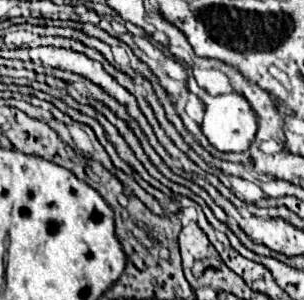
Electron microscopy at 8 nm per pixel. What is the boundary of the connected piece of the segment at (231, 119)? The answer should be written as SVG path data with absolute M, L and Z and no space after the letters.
M187 75L187 79L185 79L185 83L187 83L189 93L197 95L197 97L203 101L203 105L205 105L205 115L203 115L203 121L201 121L201 131L203 131L203 135L209 139L209 143L211 143L217 151L221 151L221 153L229 153L229 151L239 153L239 151L249 149L249 145L253 143L255 133L257 133L257 117L255 117L251 105L245 101L245 97L241 97L241 95L237 95L237 93L213 97L213 95L209 95L207 91L203 91L203 89L195 83L195 79L191 79L189 75Z

